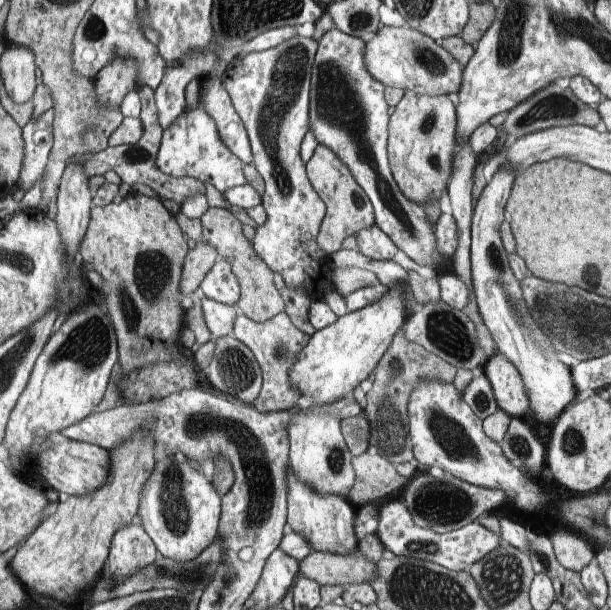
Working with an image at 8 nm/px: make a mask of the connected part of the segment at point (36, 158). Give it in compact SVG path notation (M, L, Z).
M54 108L44 112L38 120L30 120L24 128L24 162L17 197L29 190L44 174L48 156L53 146L52 122Z

